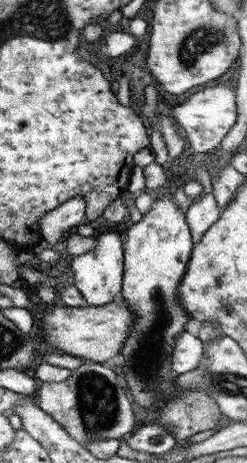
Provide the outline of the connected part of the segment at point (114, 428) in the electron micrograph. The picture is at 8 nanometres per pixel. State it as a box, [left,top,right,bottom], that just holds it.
[33,361,136,445]

